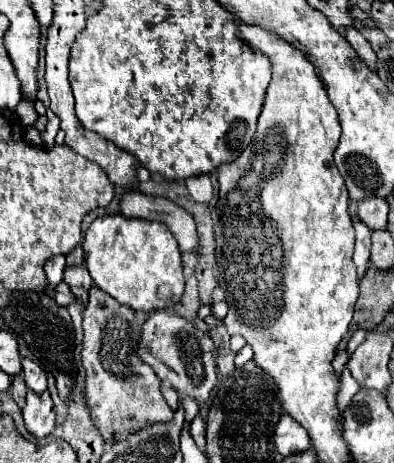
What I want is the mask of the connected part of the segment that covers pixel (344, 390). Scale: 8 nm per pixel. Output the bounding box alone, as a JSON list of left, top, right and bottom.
[338,369,360,409]

